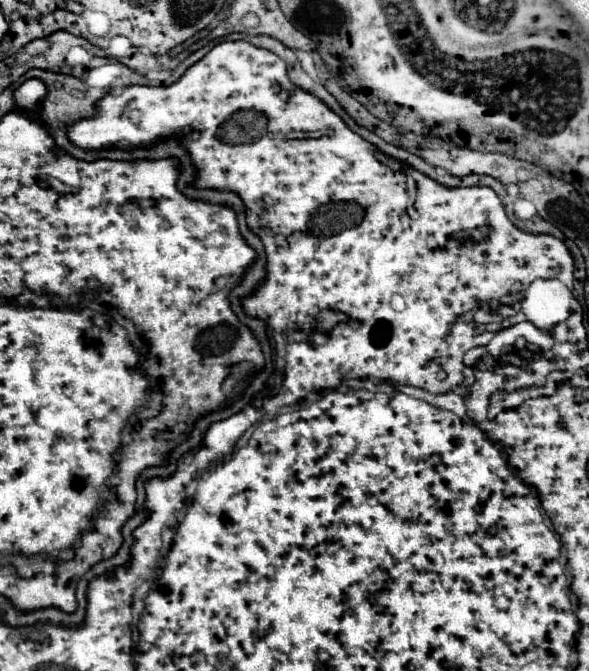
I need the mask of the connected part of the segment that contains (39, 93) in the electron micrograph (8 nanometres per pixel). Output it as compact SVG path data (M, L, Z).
M28 79L20 85L20 89L14 93L16 105L20 109L38 109L38 101L46 95L46 87L38 79Z

